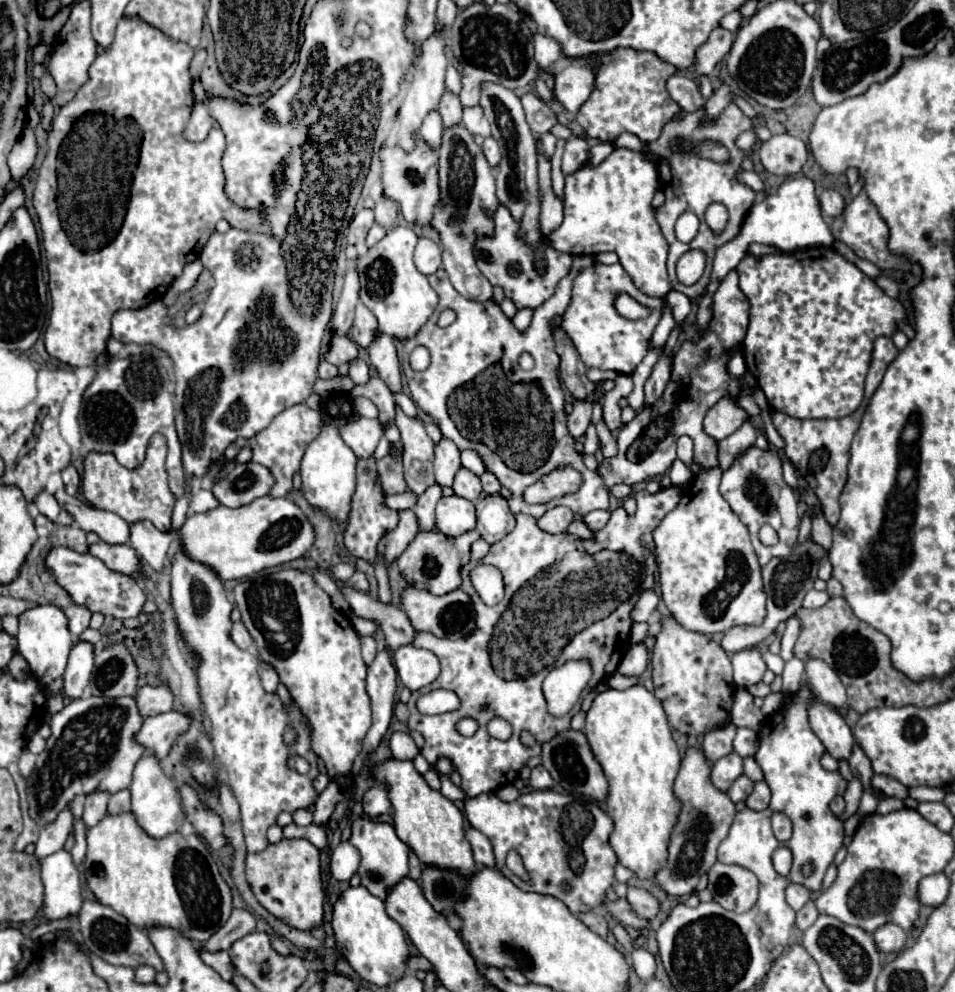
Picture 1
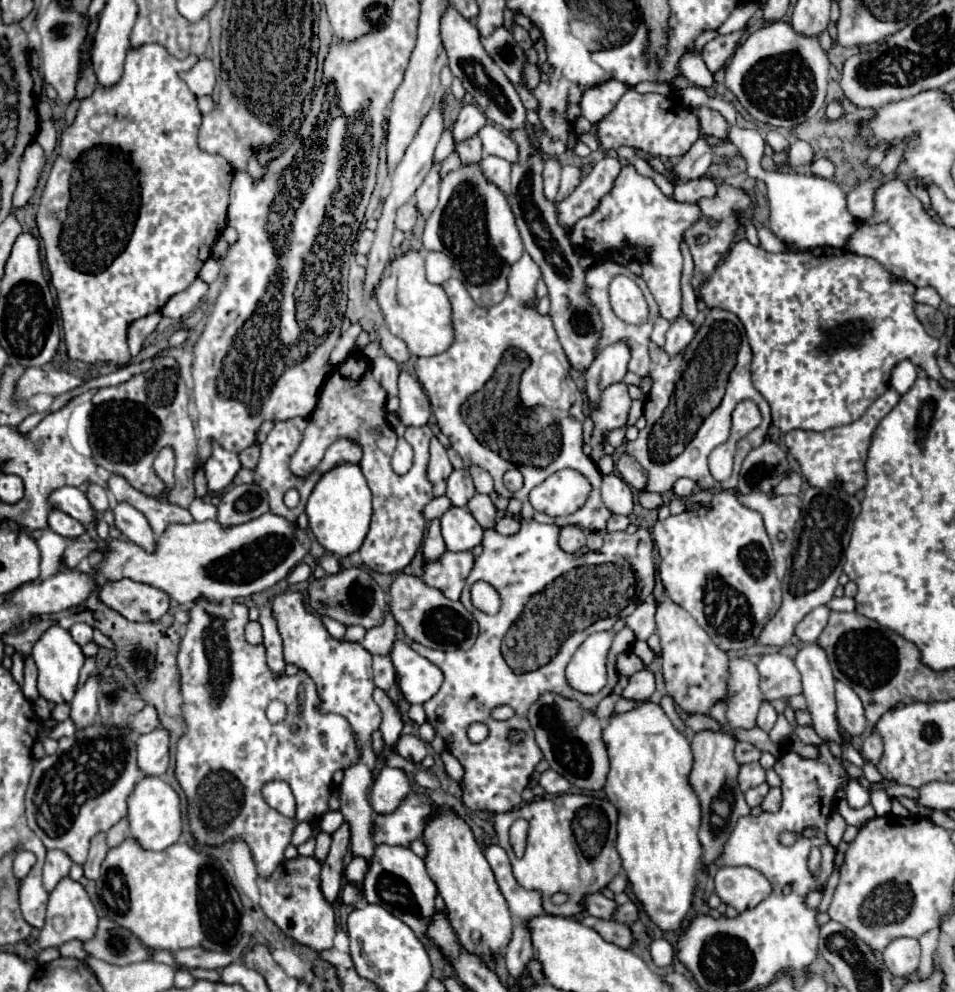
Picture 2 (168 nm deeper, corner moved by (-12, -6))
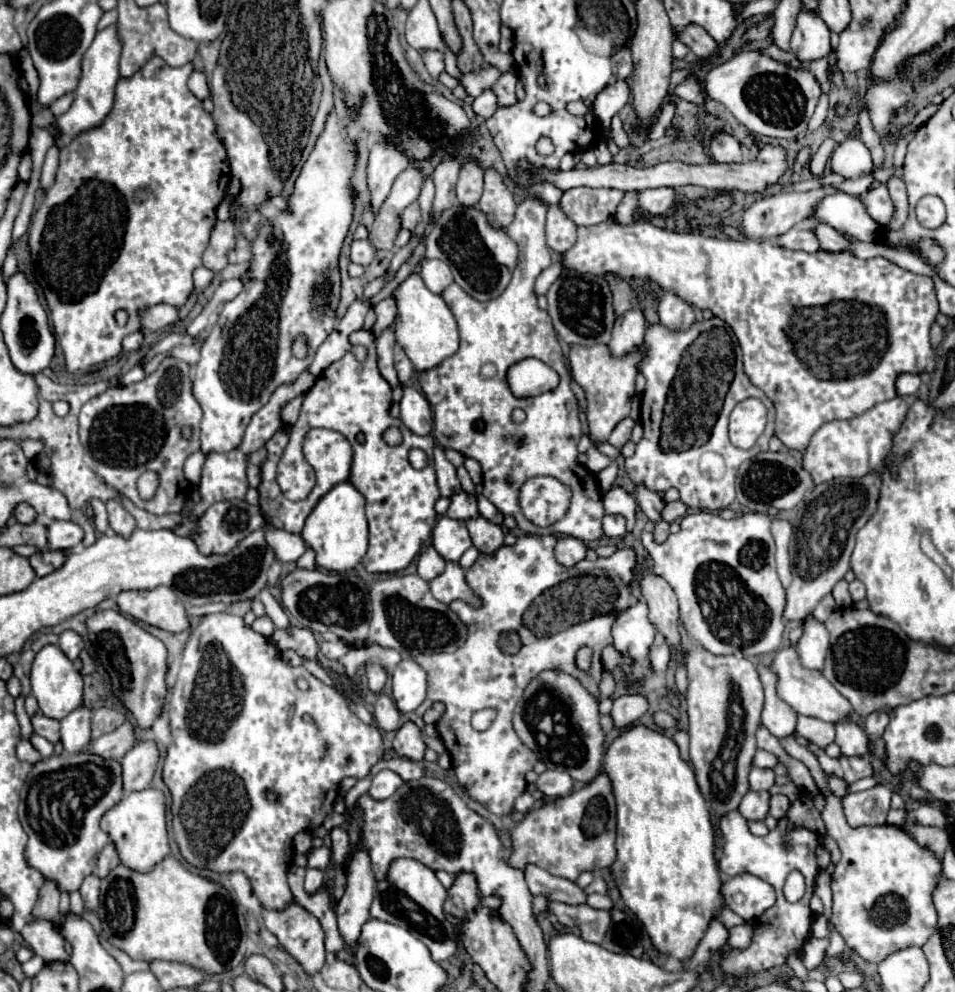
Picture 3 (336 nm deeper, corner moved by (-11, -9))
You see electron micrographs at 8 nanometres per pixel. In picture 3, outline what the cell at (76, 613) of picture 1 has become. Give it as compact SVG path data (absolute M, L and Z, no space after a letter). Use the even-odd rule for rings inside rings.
M63 631L63 633L59 635L59 649L61 649L71 661L75 661L75 659L79 657L81 649L83 649L83 641L81 641L81 637L79 637L75 631Z

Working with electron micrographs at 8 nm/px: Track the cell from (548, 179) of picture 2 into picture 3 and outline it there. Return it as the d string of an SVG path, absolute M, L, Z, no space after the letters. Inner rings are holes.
M525 197L525 201L517 207L515 219L507 227L507 235L519 247L519 263L513 271L511 283L497 299L481 303L469 297L457 283L451 283L443 291L441 297L457 319L461 345L459 351L445 359L439 367L419 373L419 383L433 409L433 435L437 443L479 461L483 469L483 495L505 517L513 517L525 535L561 533L589 543L603 535L601 521L605 517L605 509L595 477L577 463L577 443L583 433L577 399L569 387L571 377L565 367L551 317L547 311L537 307L537 295L533 291L537 275L551 265L551 253L545 243L545 213L547 205L531 197ZM497 345L503 345L501 351L497 351ZM525 357L541 359L553 367L561 377L559 387L545 395L537 395L537 399L515 399L507 387L505 373L497 371L493 377L481 375L481 369L487 363L497 369L497 361L519 361ZM517 407L527 415L527 419L519 425L511 421L511 413ZM475 421L484 422L486 428L475 431ZM537 475L551 475L573 491L565 517L545 529L527 523L527 519L519 515L519 503L515 503L519 483Z

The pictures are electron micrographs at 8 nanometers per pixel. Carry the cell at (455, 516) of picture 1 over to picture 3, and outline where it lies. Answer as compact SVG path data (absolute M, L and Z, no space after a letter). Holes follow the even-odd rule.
M447 515L439 517L433 529L433 547L445 561L457 563L461 555L471 547L471 537L465 523L459 523Z

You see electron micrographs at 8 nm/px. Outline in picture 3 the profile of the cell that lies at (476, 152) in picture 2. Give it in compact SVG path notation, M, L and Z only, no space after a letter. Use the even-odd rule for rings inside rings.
M465 163L457 181L457 201L463 207L475 207L483 193L483 171L475 163Z

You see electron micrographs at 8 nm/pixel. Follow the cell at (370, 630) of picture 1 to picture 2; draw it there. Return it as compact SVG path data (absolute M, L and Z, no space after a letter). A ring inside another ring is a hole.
M394 640L390 658L398 674L400 692L410 704L424 704L440 690L444 682L442 670L414 652L406 642Z

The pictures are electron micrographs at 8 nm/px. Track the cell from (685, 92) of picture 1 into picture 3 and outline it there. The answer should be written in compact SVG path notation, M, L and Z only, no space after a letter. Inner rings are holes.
M727 133L717 135L711 141L709 151L711 151L711 157L715 163L741 163L743 161L739 141Z

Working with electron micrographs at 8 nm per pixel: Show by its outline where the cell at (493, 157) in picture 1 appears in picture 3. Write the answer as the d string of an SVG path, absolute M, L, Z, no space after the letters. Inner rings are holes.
M493 169L485 171L485 191L479 201L479 209L487 215L487 221L495 229L507 229L515 217L515 201L501 175Z

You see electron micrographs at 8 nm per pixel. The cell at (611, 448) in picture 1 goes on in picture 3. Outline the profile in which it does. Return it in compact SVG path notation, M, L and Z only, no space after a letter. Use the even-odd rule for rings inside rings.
M637 487L637 501L639 501L643 513L649 517L649 521L653 521L653 523L661 521L661 511L663 511L665 503L655 491L649 491L647 487Z

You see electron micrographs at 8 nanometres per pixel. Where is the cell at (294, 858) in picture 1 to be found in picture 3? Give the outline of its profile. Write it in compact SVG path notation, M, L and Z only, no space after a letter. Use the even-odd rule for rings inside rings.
M289 903L287 909L283 911L267 911L263 909L261 911L263 915L263 921L265 921L265 927L279 939L279 943L285 947L285 951L303 967L303 971L307 975L315 975L321 971L323 963L325 963L325 945L323 945L323 929L319 927L319 921L309 913L305 911L303 907L299 907L299 903Z

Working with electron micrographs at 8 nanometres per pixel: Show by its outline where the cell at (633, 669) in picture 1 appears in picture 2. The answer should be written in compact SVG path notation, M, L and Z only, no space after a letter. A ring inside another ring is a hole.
M642 668L640 672L630 676L630 682L622 692L622 696L644 702L652 696L652 692L654 692L654 674L648 668Z

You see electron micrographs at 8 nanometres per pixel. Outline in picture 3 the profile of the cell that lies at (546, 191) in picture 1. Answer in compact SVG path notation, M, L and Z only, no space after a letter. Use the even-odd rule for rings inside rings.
M575 187L563 193L559 207L575 225L597 225L615 215L623 195L619 189Z

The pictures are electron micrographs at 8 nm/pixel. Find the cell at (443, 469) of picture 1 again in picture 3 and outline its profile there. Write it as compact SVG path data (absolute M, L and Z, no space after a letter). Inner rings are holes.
M461 491L459 495L451 497L451 505L447 511L447 517L457 519L457 521L469 521L469 519L477 519L479 511L477 511L477 499L473 495L467 495L465 491Z

